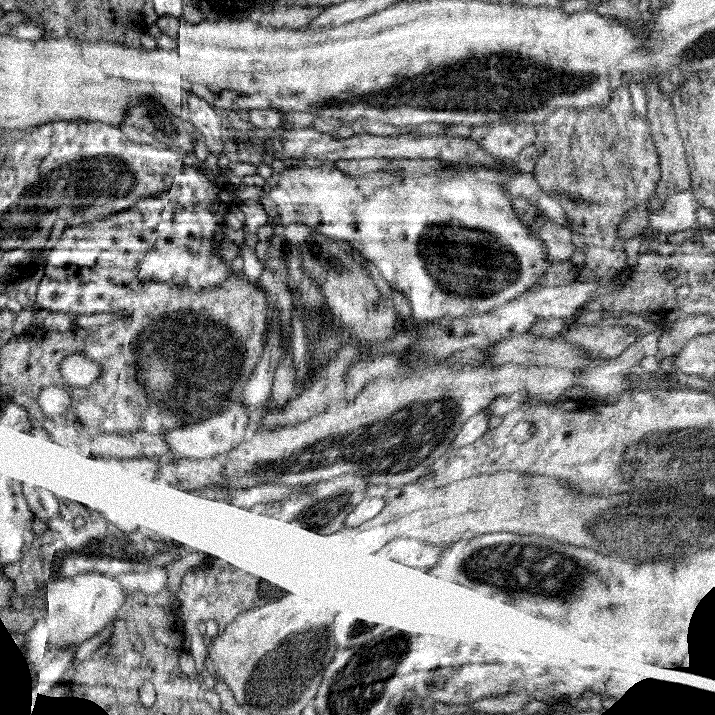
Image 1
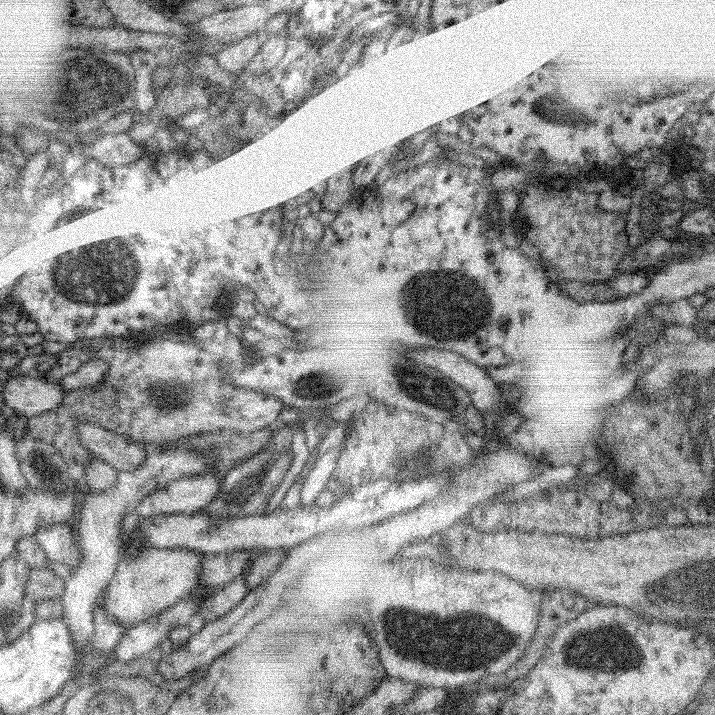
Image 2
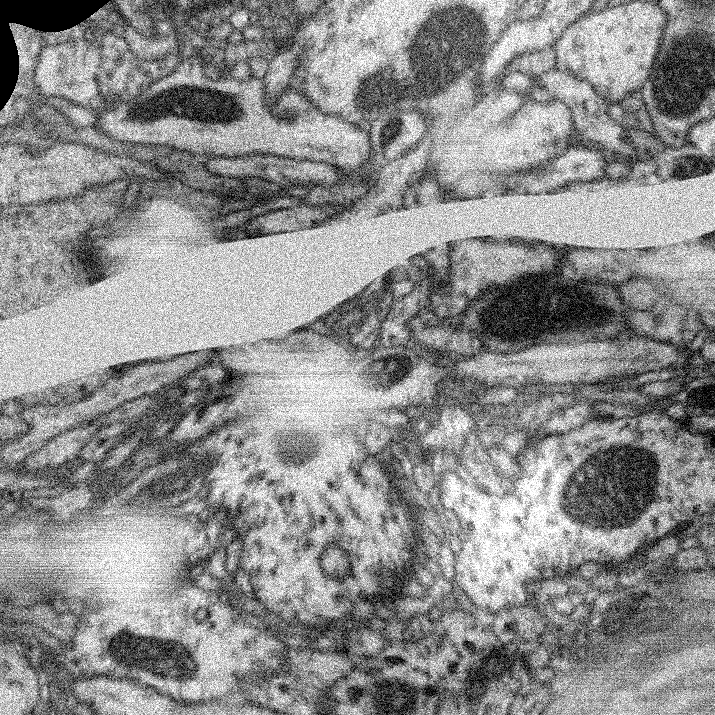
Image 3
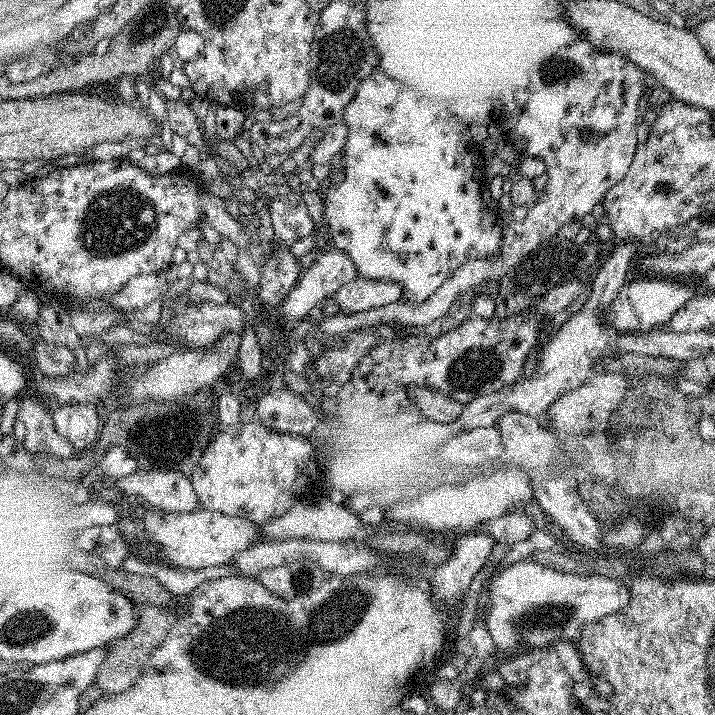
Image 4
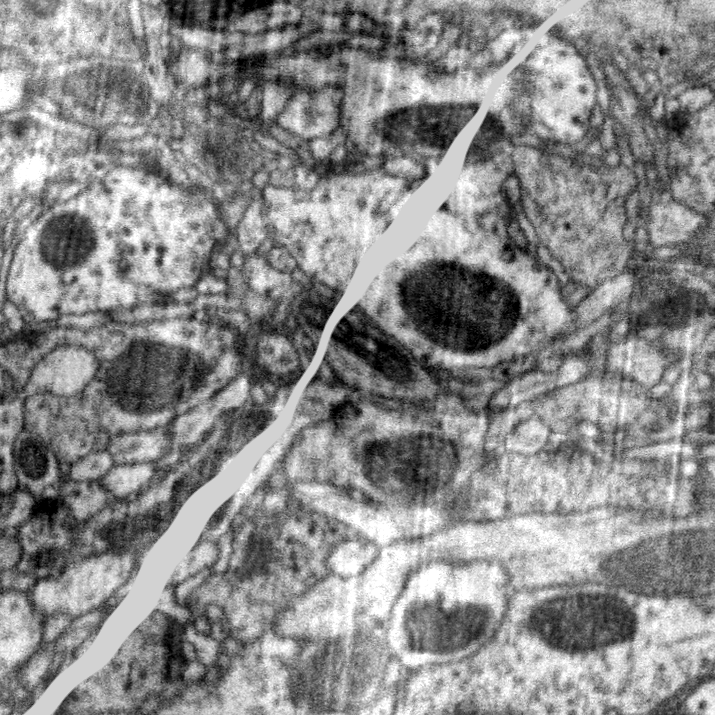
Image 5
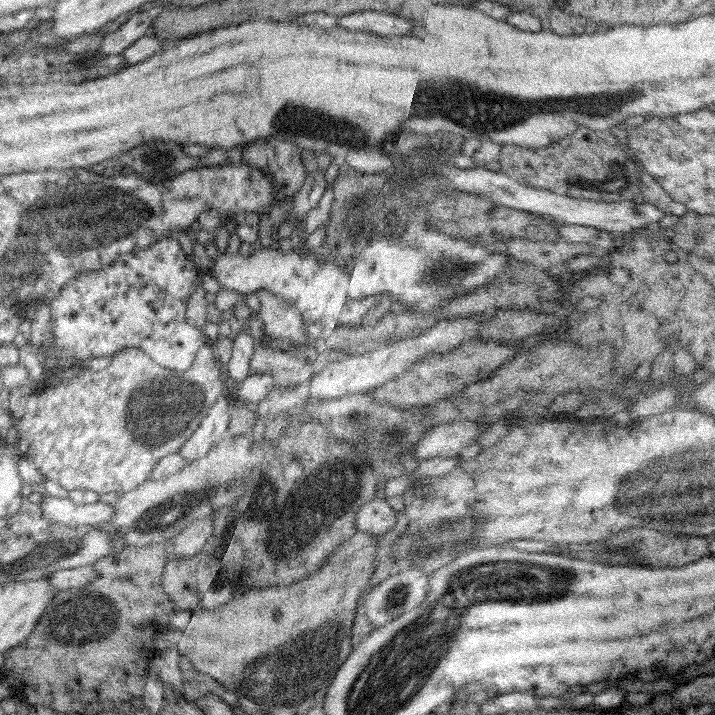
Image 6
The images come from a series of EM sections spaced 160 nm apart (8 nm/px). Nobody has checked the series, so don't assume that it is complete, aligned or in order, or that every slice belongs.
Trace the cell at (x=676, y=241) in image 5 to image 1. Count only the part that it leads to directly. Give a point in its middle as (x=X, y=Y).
(x=679, y=214)

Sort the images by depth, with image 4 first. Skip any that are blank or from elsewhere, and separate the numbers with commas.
4, 3, 2, 5, 1, 6

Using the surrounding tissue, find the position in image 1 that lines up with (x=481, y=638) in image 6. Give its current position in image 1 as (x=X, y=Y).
(x=427, y=658)

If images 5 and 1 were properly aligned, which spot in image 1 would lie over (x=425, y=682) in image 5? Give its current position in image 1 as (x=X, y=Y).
(x=362, y=665)

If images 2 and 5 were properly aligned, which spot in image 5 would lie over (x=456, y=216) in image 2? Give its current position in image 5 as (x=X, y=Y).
(x=464, y=204)

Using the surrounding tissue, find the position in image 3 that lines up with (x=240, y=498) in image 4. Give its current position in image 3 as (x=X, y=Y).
(x=458, y=246)

